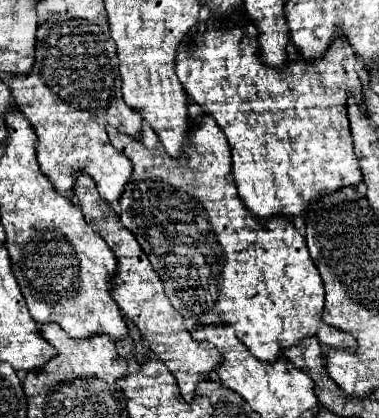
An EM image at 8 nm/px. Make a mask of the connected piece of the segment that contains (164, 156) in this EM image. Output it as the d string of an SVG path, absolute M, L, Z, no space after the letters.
M203 116L199 122L191 122L187 140L181 148L181 156L173 158L165 152L163 144L157 144L155 148L145 148L141 140L127 136L123 132L117 132L117 128L109 128L109 140L111 144L121 150L133 164L133 172L131 178L119 198L119 206L121 206L121 222L127 230L133 232L133 236L137 238L137 242L141 244L141 248L145 250L147 258L151 260L155 272L159 274L159 278L165 284L165 294L171 300L173 308L183 314L183 318L189 322L189 326L193 324L231 324L237 332L237 338L249 348L249 352L263 360L263 362L273 362L281 356L281 348L287 346L295 346L299 344L303 338L307 336L317 336L319 328L323 326L321 322L321 312L323 312L323 302L325 302L325 290L323 290L323 280L317 272L317 266L313 264L307 244L305 244L305 236L293 226L291 220L269 220L269 224L257 224L257 220L253 220L253 216L249 216L249 212L245 212L245 204L241 204L241 200L237 200L237 186L233 184L233 176L229 172L231 168L231 148L227 144L227 138L223 136L221 128L215 124L215 120L211 116Z

